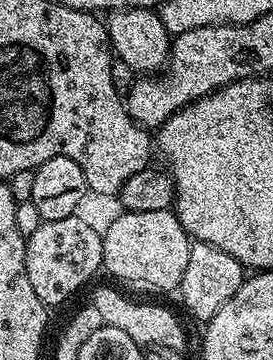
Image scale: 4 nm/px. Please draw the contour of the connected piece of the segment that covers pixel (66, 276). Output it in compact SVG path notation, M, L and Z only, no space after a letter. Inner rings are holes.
M73 214L64 220L42 220L39 228L27 236L25 249L25 273L29 273L29 285L33 285L33 293L48 309L54 309L63 303L74 291L79 291L95 274L100 274L103 265L103 236L98 235L84 221L79 221Z

